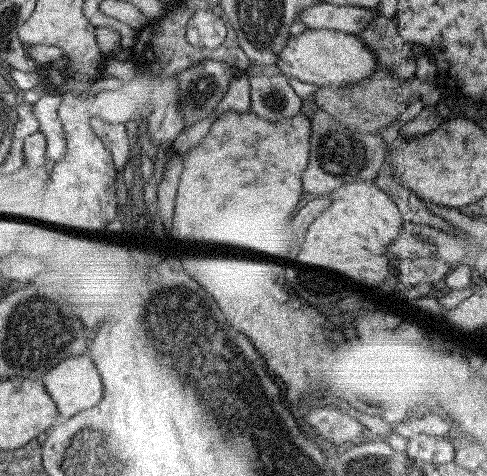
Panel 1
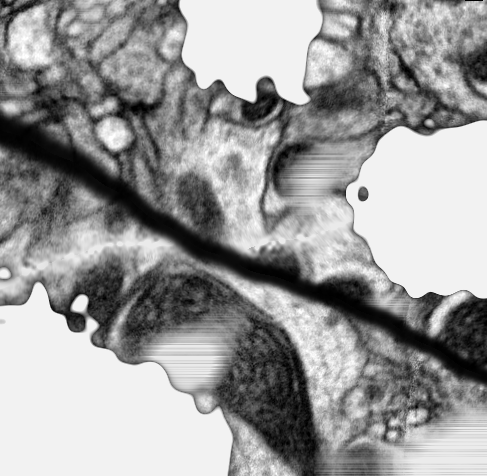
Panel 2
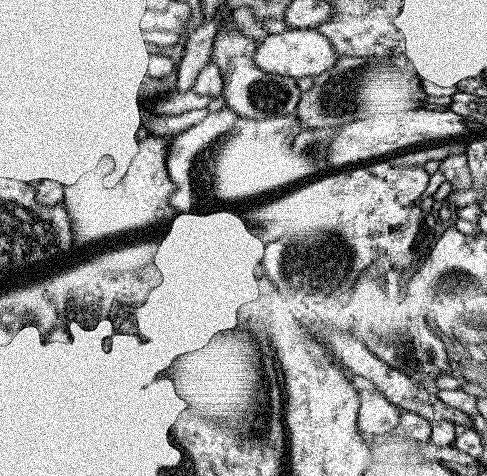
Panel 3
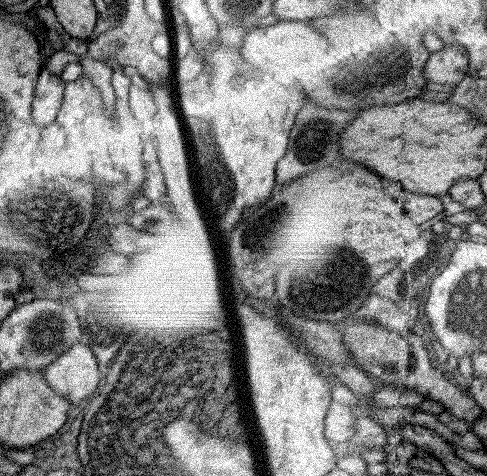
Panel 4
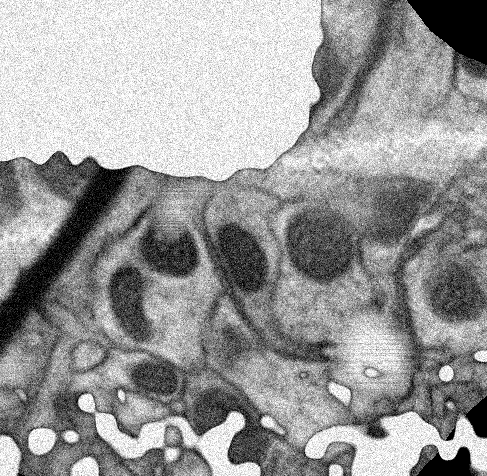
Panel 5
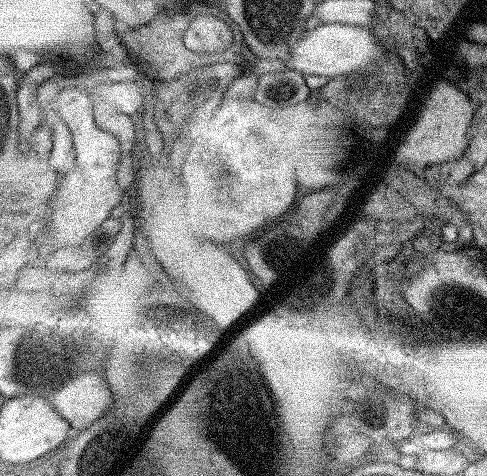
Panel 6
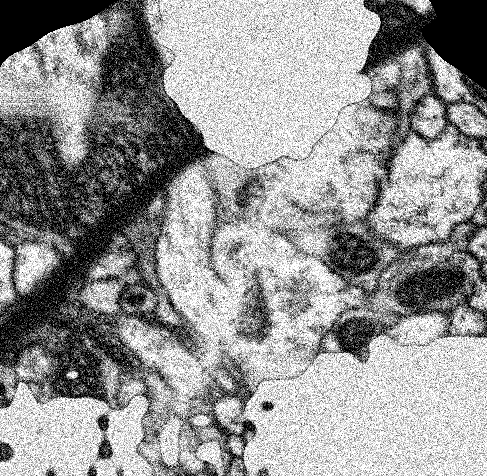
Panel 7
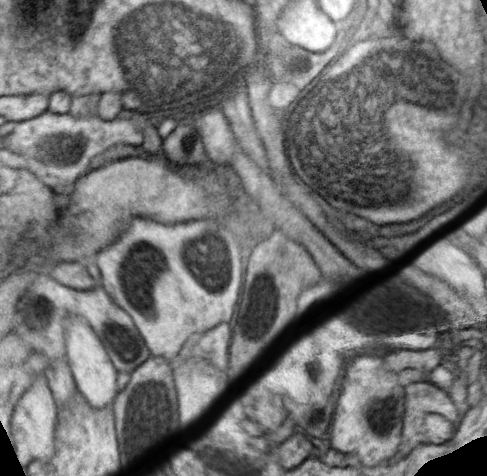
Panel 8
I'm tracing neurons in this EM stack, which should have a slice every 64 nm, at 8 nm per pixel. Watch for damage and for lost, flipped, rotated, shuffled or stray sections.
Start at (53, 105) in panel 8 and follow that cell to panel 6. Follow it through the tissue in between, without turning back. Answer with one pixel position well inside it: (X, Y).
(42, 142)

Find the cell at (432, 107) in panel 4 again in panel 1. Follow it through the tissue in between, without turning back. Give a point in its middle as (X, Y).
(458, 167)

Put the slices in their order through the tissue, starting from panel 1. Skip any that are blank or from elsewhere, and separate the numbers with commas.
1, 6, 2, 7, 4, 3, 5, 8

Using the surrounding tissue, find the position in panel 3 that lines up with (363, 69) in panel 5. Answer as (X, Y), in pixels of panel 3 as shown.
(279, 428)

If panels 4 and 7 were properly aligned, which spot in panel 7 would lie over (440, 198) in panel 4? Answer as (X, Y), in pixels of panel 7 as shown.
(399, 127)

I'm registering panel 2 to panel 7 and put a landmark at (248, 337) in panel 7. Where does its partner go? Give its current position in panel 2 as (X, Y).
(183, 172)

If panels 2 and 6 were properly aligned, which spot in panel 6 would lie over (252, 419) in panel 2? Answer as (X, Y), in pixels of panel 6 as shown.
(215, 439)

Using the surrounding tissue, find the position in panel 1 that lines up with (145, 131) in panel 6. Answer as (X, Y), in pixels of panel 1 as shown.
(138, 143)

